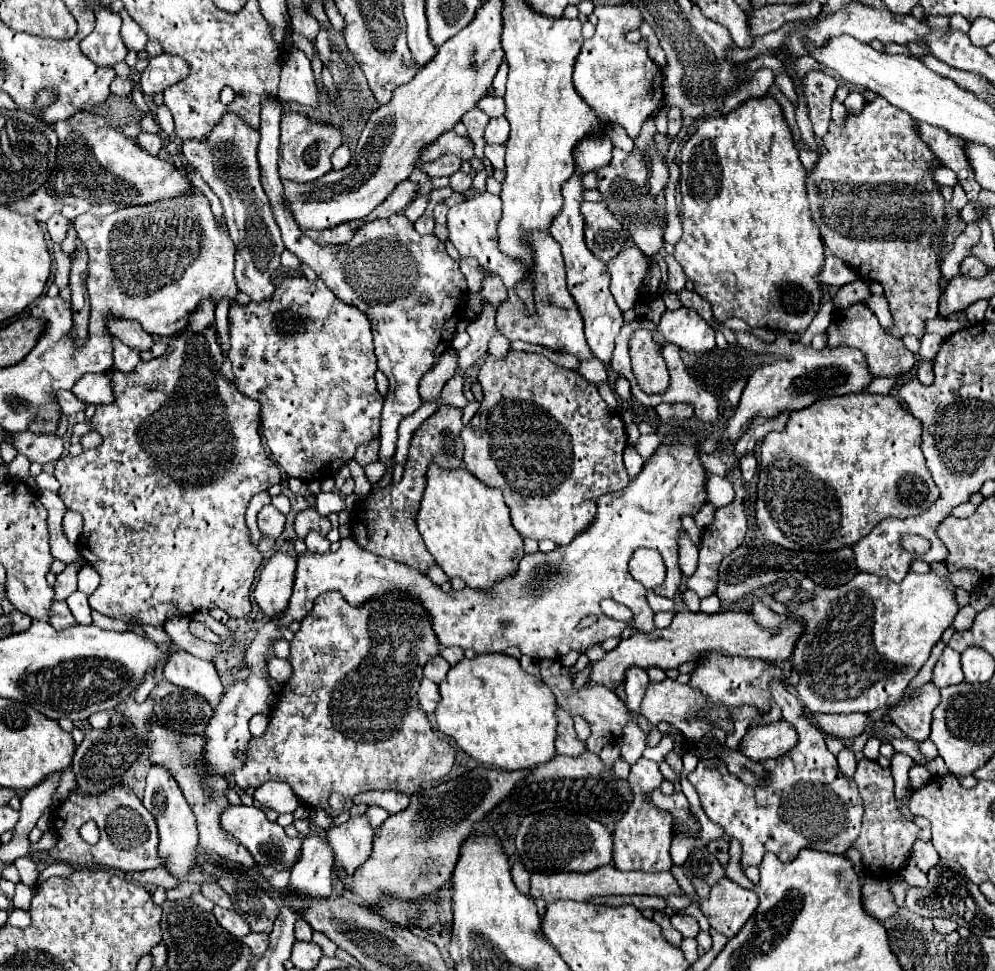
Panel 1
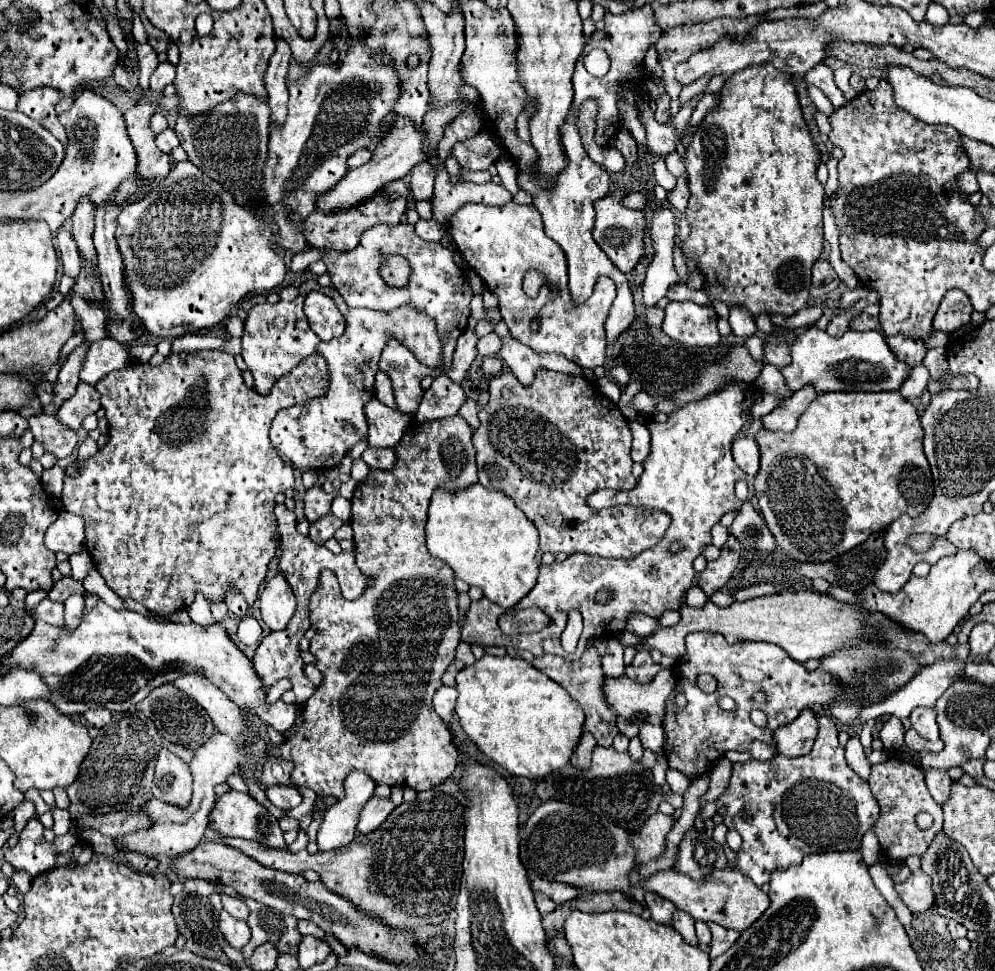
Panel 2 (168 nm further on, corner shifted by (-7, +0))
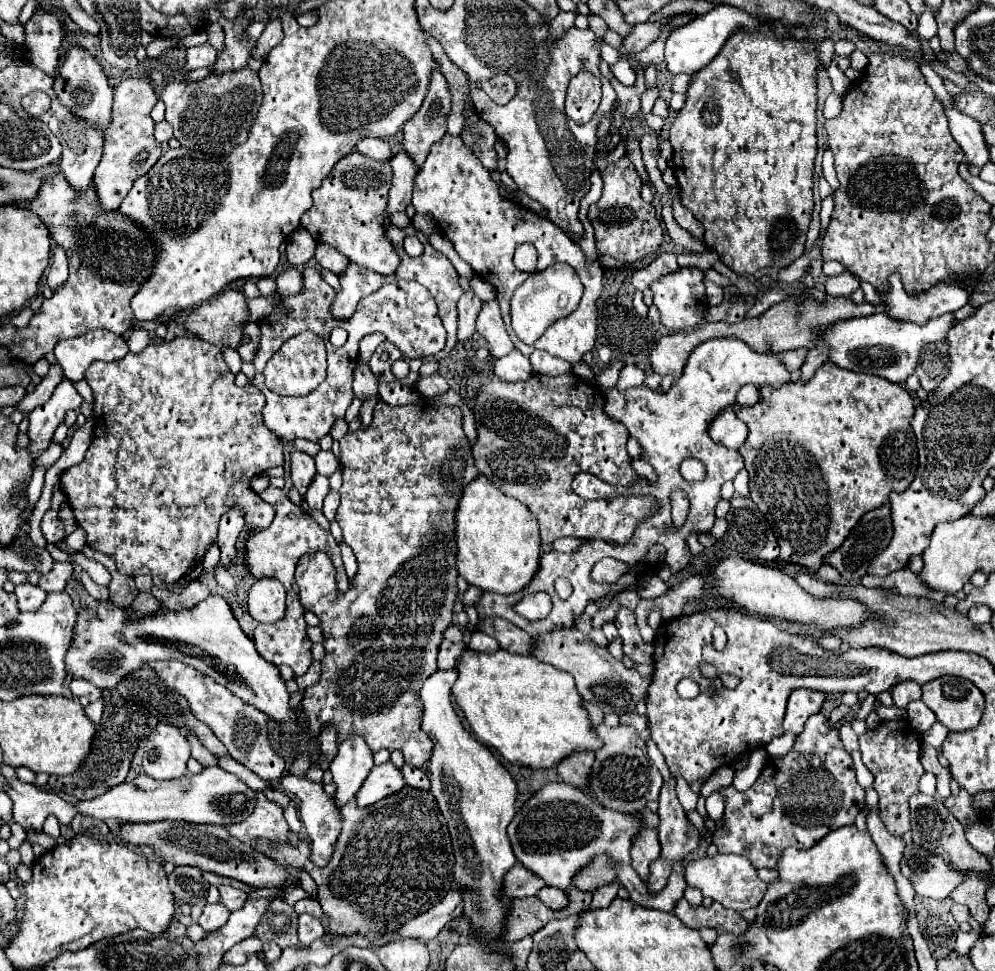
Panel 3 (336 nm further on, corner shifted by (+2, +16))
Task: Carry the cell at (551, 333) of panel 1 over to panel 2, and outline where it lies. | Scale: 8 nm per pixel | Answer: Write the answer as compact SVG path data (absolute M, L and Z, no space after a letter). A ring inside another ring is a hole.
M469 202L449 218L447 232L455 240L457 250L463 254L467 264L487 284L489 292L497 294L497 298L501 296L499 310L515 340L541 354L561 354L581 368L603 366L607 346L605 320L616 297L615 284L610 278L599 278L593 296L585 304L573 306L569 296L565 252L545 234L541 214L535 206L519 206L515 202L509 202L507 206L487 206ZM527 270L539 270L549 280L549 284L539 290L537 298L527 298L521 288L521 280ZM551 286L559 292L553 294ZM537 316L539 332L533 332L531 322Z

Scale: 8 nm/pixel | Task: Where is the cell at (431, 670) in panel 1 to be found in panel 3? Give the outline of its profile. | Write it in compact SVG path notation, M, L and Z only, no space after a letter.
M442 640L440 652L438 652L438 668L440 670L452 670L464 650L466 650L466 644L464 642L448 642L448 640Z

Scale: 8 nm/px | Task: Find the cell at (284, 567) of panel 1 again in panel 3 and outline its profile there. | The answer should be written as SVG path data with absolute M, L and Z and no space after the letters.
M276 578L254 580L248 592L248 612L258 622L276 622L286 610L286 588Z

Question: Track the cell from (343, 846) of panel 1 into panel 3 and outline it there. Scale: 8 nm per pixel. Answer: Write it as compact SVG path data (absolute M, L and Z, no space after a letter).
M386 762L382 766L374 766L364 780L362 788L356 794L358 806L370 806L372 802L382 800L384 796L390 796L404 788L404 778L398 768L392 766L392 762Z

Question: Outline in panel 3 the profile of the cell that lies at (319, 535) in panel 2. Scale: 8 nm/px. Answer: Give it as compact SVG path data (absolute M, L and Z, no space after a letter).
M318 474L318 476L312 480L312 484L310 484L304 500L306 500L306 504L308 504L310 510L320 510L320 508L322 508L322 500L324 500L326 494L328 494L328 478Z

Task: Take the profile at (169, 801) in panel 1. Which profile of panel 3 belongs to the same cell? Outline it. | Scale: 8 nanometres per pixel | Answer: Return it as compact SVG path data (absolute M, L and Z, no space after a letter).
M158 724L146 740L144 772L154 780L174 780L186 774L190 746L182 732L168 724Z

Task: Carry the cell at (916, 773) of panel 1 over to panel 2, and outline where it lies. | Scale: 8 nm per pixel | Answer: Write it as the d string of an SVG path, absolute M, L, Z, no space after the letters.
M927 770L925 780L927 780L927 788L929 788L931 796L935 798L935 802L945 804L945 800L949 800L949 792L951 792L951 784L953 784L949 774L945 770Z

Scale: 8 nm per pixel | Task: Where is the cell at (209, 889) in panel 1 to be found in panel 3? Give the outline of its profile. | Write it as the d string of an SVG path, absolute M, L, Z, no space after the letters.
M218 886L218 890L220 890L220 902L228 910L238 910L248 898L248 894L244 890L236 890L232 886Z

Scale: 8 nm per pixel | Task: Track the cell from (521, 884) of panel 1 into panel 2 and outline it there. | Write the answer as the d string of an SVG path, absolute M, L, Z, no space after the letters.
M539 892L535 894L535 902L537 902L537 908L541 914L549 914L557 908L557 904L553 904L553 900L549 900L545 894L539 894Z

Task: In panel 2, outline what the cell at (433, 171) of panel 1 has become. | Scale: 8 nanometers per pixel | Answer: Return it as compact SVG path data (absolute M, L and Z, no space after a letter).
M421 162L411 170L411 196L413 200L429 200L433 196L435 172L429 162Z

